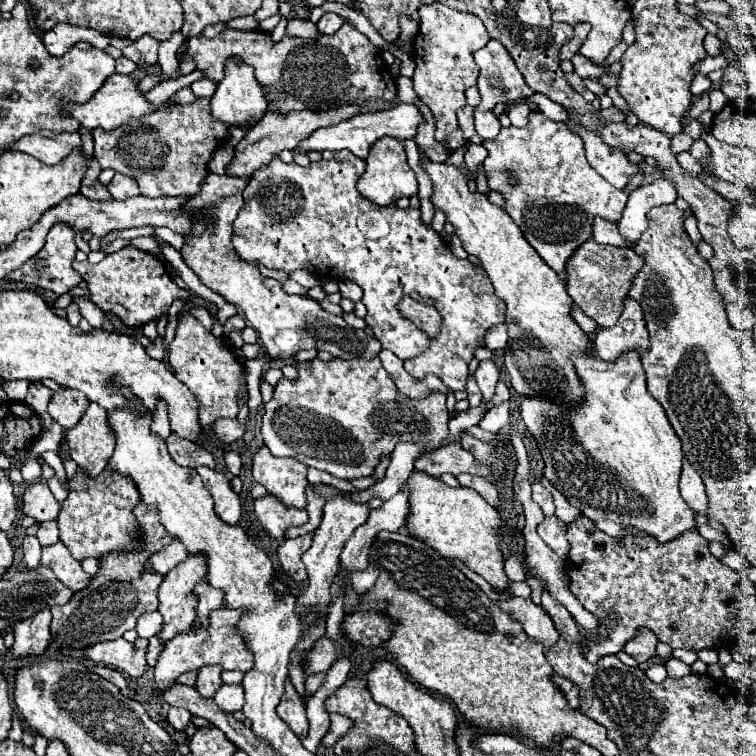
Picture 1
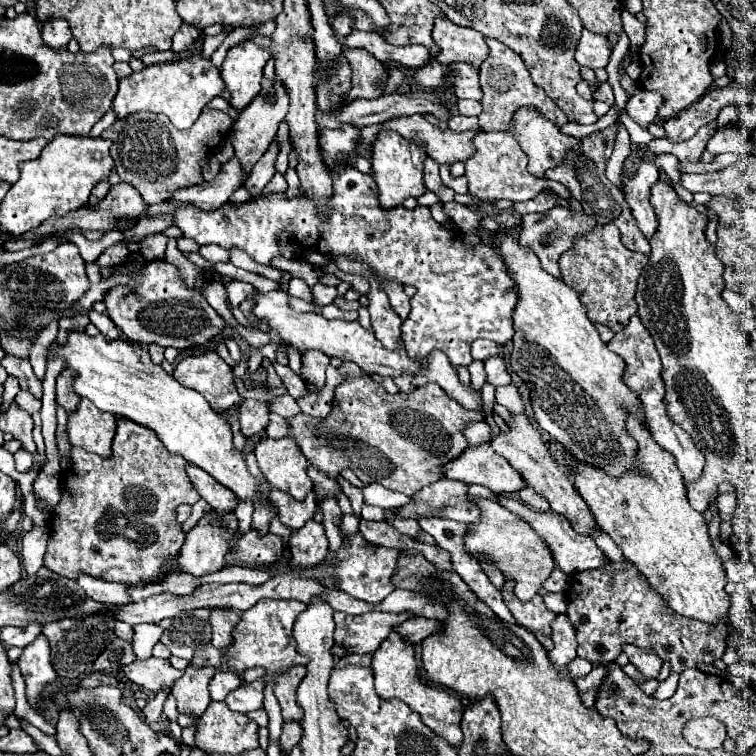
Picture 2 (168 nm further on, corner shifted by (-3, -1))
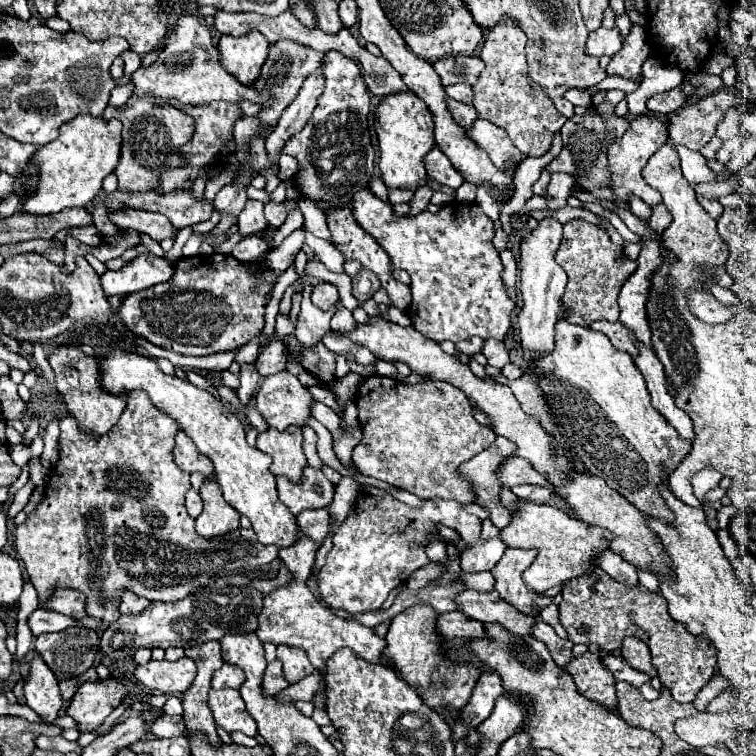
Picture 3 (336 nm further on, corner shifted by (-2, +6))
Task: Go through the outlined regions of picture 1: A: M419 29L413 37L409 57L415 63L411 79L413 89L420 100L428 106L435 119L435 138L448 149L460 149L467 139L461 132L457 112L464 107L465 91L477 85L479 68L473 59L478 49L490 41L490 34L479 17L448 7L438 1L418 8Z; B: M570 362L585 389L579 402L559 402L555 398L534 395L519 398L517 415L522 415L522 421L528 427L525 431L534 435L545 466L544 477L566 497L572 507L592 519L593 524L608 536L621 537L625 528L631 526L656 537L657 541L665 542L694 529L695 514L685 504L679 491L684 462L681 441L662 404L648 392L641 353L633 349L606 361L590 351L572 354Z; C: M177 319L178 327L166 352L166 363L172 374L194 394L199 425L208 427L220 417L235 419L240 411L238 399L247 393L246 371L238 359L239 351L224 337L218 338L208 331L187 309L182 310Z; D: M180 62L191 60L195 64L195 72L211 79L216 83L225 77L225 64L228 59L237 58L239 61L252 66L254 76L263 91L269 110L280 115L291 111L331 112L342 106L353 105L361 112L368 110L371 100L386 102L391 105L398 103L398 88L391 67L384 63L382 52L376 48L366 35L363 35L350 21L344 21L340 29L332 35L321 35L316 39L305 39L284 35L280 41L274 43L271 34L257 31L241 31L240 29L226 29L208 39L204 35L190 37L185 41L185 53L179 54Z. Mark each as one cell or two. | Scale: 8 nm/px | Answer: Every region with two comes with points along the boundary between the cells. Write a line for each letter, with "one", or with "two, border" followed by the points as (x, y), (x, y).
A: one
B: one
C: one
D: one

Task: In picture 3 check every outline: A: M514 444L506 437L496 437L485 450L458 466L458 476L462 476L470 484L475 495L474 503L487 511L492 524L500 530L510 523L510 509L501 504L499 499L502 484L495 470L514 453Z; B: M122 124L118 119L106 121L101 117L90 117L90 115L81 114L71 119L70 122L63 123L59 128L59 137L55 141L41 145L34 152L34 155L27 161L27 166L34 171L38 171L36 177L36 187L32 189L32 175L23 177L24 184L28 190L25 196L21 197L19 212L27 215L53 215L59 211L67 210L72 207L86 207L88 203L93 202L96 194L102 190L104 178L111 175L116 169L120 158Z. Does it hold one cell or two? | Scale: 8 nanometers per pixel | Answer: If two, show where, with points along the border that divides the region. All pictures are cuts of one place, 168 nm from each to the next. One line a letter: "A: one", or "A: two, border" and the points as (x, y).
A: one
B: one

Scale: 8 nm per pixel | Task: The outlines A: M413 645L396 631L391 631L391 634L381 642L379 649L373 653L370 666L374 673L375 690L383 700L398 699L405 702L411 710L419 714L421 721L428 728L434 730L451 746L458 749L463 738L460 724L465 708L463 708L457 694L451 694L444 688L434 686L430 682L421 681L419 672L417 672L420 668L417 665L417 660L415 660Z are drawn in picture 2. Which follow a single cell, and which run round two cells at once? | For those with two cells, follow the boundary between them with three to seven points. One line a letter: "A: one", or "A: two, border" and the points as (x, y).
A: one

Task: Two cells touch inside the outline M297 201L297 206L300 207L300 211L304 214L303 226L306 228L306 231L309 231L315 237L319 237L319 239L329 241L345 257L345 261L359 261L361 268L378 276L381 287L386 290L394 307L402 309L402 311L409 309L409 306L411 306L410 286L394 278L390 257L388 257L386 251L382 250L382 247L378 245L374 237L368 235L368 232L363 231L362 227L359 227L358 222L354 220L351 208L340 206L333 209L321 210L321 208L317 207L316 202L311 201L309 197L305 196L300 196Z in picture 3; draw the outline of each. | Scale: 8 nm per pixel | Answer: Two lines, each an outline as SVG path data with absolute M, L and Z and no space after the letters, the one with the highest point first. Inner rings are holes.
M300 196L297 201L297 206L300 207L300 211L304 214L303 226L306 228L306 231L309 231L315 237L319 237L319 239L329 241L331 235L323 210L317 207L317 203L311 201L309 197Z
M340 206L333 209L323 210L323 213L326 217L326 223L331 235L329 243L332 244L343 257L345 257L345 261L359 261L361 268L378 276L381 287L386 290L394 307L402 309L402 311L409 309L409 306L411 306L410 286L405 285L394 278L390 257L388 257L386 251L382 250L382 247L380 247L378 242L374 240L374 237L368 235L368 232L363 231L362 227L359 227L358 222L354 220L351 208Z

